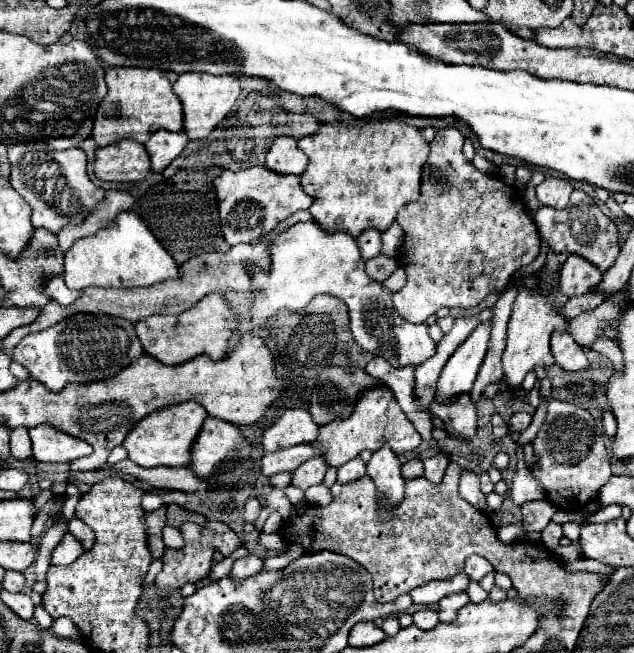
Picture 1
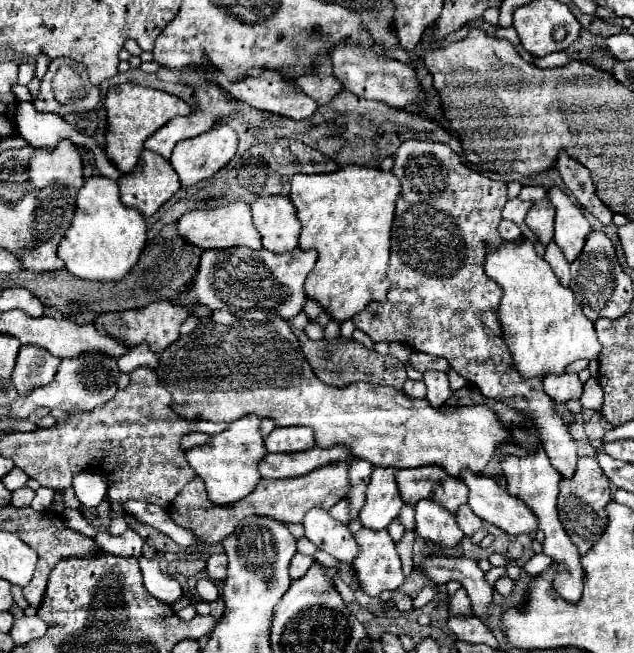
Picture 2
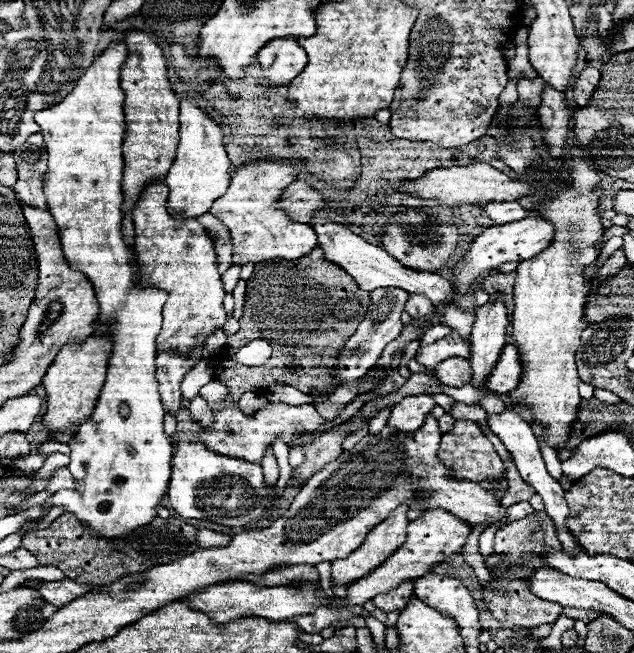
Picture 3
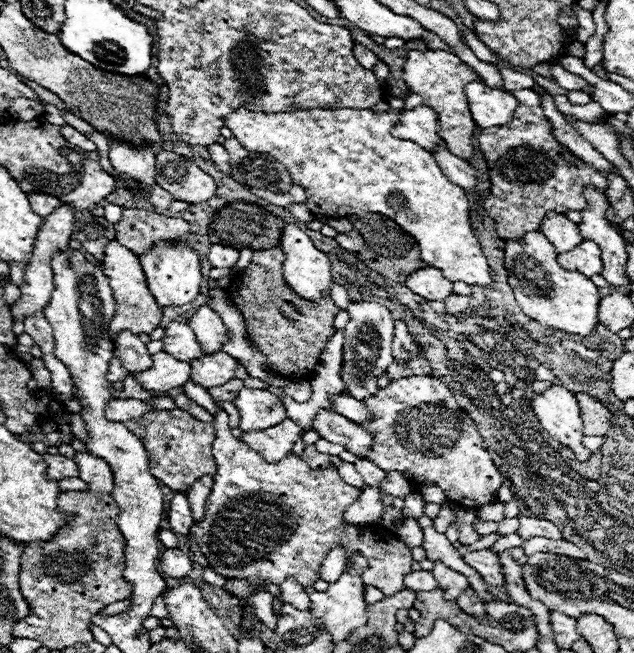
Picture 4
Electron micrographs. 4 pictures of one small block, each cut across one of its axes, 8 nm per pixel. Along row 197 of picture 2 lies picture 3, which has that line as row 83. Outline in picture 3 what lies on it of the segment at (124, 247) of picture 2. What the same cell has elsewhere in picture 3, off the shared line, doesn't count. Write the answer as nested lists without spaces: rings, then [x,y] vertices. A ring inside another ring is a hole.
[[[122,40],[112,42],[78,80],[76,88],[56,106],[42,110],[34,120],[42,128],[48,170],[44,174],[44,194],[48,210],[60,228],[62,252],[70,268],[86,274],[94,284],[96,300],[100,304],[98,322],[110,332],[112,354],[108,358],[108,372],[104,388],[98,396],[94,414],[70,440],[70,472],[76,478],[78,488],[62,490],[50,496],[52,506],[64,506],[86,524],[88,530],[100,532],[102,536],[112,536],[112,540],[124,538],[132,528],[148,524],[156,516],[156,508],[162,506],[162,496],[170,482],[170,458],[172,440],[164,432],[164,406],[158,392],[156,380],[156,336],[162,324],[162,306],[166,302],[166,292],[160,288],[140,288],[140,266],[136,260],[136,248],[126,244],[122,236],[122,170],[124,156],[122,144],[126,134],[124,120],[124,92],[120,88],[120,68],[126,60],[126,46]]]

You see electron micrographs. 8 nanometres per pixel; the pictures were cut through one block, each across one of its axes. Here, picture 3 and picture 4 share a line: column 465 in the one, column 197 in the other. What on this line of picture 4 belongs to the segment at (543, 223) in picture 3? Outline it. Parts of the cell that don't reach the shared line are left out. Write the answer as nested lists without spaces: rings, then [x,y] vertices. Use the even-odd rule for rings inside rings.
[[[180,242],[156,244],[156,248],[152,252],[148,252],[146,256],[140,258],[140,264],[148,278],[150,292],[156,298],[156,304],[160,308],[170,308],[170,306],[178,308],[178,306],[190,304],[200,294],[200,280],[202,280],[200,258],[188,246],[184,246]]]

